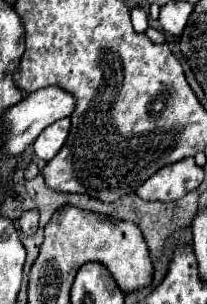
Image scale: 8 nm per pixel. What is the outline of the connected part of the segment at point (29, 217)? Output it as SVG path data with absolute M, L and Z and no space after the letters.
M24 211L18 219L20 229L24 235L32 235L38 229L38 211Z

